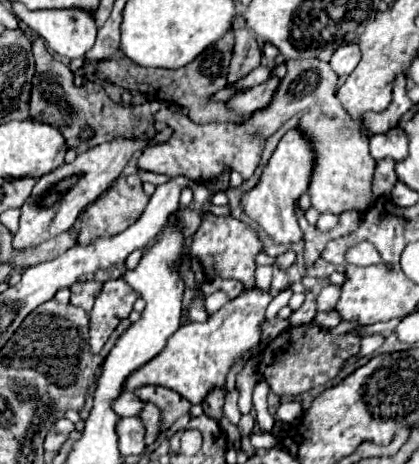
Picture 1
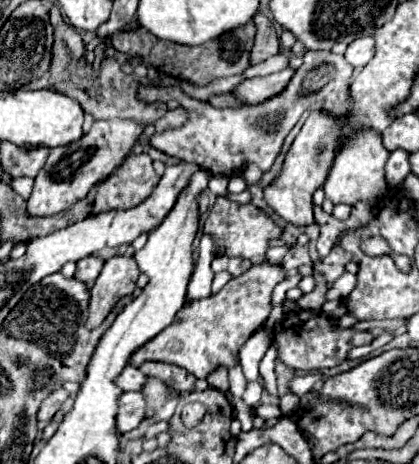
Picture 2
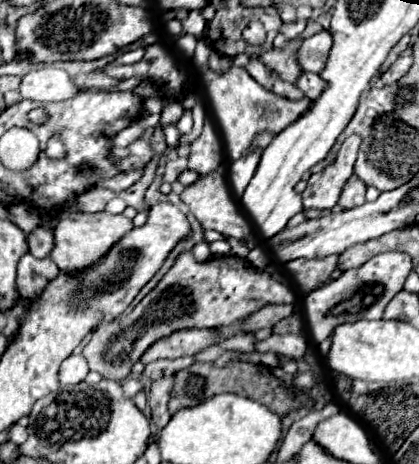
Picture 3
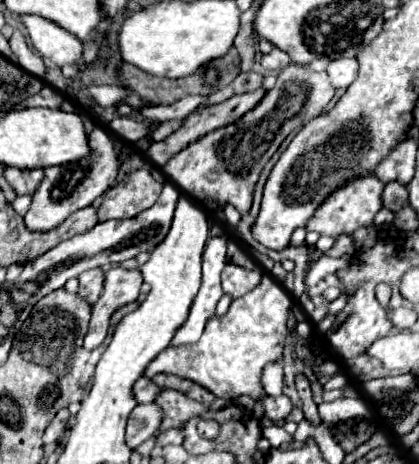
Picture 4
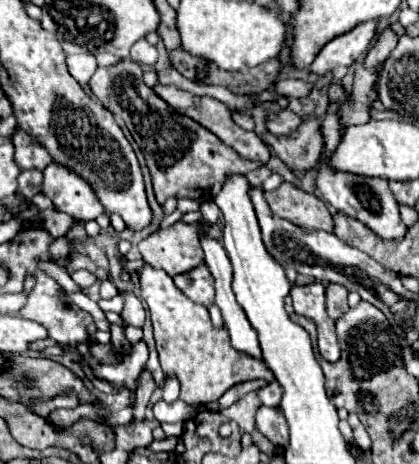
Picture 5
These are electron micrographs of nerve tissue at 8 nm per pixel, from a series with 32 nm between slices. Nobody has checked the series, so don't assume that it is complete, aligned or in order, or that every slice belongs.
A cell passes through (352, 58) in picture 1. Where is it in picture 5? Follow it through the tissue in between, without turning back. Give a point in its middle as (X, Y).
(81, 67)

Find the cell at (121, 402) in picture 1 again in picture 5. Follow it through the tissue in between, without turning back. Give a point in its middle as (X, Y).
(270, 395)

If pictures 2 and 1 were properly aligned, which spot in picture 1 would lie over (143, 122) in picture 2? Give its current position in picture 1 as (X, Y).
(133, 144)

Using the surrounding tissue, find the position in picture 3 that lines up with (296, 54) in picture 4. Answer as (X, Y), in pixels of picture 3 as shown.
(116, 392)

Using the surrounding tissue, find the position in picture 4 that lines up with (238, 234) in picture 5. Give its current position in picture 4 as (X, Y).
(194, 224)

